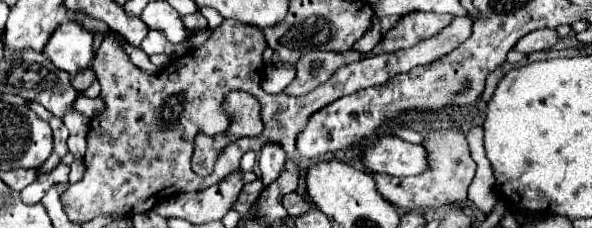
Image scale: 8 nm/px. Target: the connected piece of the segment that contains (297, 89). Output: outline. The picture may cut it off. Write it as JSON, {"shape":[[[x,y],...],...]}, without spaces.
{"shape":[[[314,50],[304,54],[298,64],[296,64],[296,72],[298,78],[284,88],[284,92],[288,96],[302,96],[308,94],[310,90],[314,90],[316,86],[320,86],[322,82],[326,82],[336,68],[360,60],[362,56],[354,50],[348,50],[344,54],[336,54],[336,52],[324,52],[324,50]]]}

